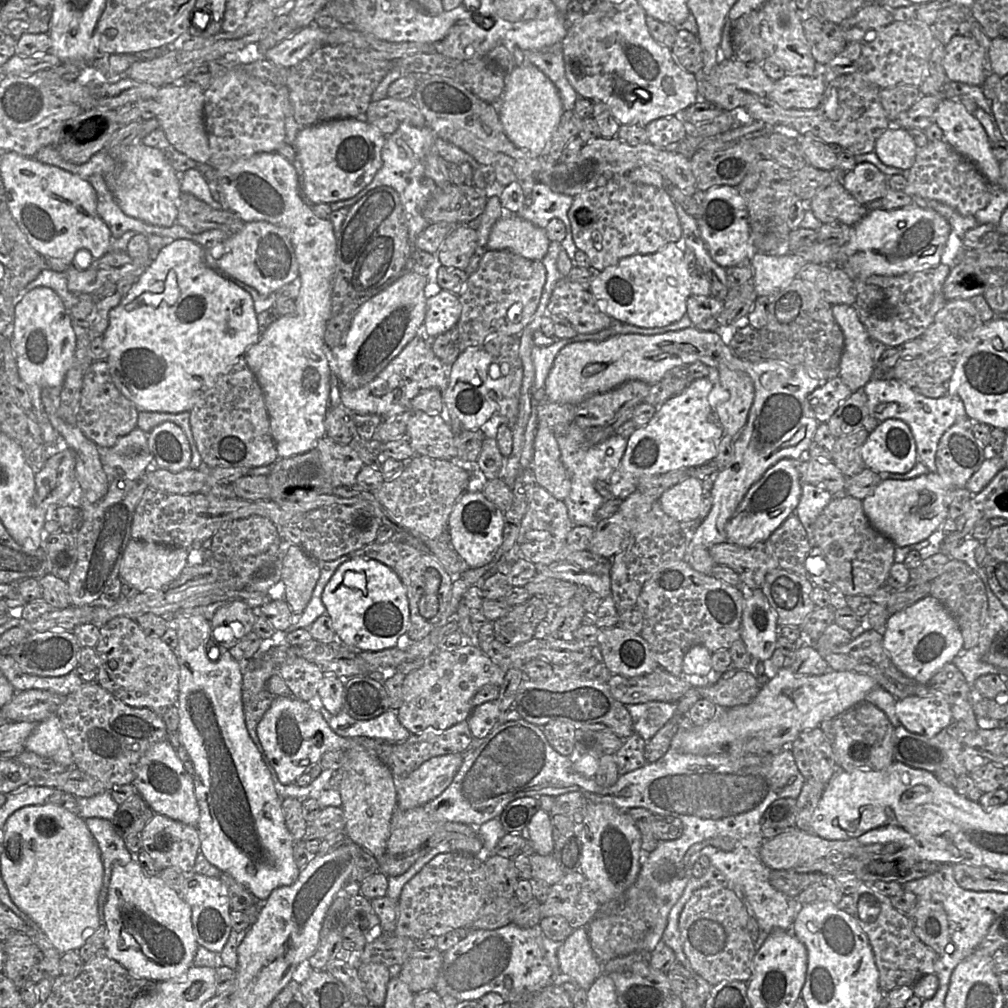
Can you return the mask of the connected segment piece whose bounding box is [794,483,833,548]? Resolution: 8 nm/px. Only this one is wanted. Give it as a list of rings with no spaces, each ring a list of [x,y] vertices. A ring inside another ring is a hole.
[[[802,483],[801,485],[800,500],[794,513],[799,517],[806,530],[811,548],[816,547],[813,524],[832,498],[833,495],[825,489],[809,483]]]

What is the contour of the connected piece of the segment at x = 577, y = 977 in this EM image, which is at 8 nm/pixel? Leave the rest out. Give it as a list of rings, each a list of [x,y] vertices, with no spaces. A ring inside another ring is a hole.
[[[586,927],[573,930],[559,947],[557,957],[561,972],[585,990],[602,973],[602,963],[591,948]]]

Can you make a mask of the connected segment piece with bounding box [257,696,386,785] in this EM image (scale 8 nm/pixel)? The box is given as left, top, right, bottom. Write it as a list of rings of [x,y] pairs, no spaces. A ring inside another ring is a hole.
[[[281,696],[274,697],[270,707],[259,721],[257,735],[269,764],[275,770],[279,781],[285,785],[295,783],[300,775],[319,763],[326,752],[363,747],[374,753],[377,746],[386,742],[368,737],[341,737],[308,702],[295,697]]]

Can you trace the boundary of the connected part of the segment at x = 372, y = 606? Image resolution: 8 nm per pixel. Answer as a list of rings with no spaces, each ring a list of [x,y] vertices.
[[[355,557],[342,563],[326,584],[321,598],[336,638],[352,651],[380,651],[396,647],[398,638],[409,629],[406,589],[390,567],[375,559]]]

